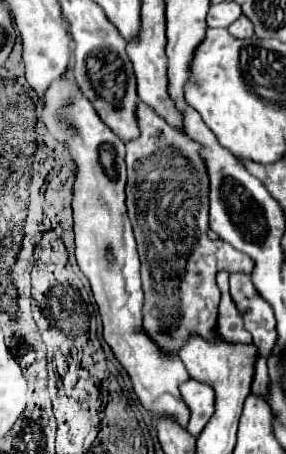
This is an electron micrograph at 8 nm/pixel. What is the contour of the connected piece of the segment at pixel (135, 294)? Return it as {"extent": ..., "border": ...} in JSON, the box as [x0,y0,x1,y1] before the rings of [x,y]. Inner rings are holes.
{"extent":[42,69,190,428],"border":[[[68,69],[64,77],[52,81],[52,85],[44,91],[42,99],[44,125],[48,127],[48,131],[52,131],[52,137],[56,137],[56,141],[68,149],[76,165],[72,191],[76,261],[92,285],[92,293],[104,323],[104,341],[110,345],[112,353],[130,375],[134,393],[138,395],[142,407],[156,415],[171,416],[185,428],[190,418],[190,410],[180,397],[178,385],[188,381],[190,375],[176,355],[160,349],[146,335],[142,323],[144,291],[140,281],[140,259],[124,205],[124,143],[100,121],[90,101],[82,97],[74,81],[72,69]],[[104,151],[114,153],[114,165],[110,169],[100,161],[100,155]],[[108,255],[112,255],[112,259],[108,259]]]}

